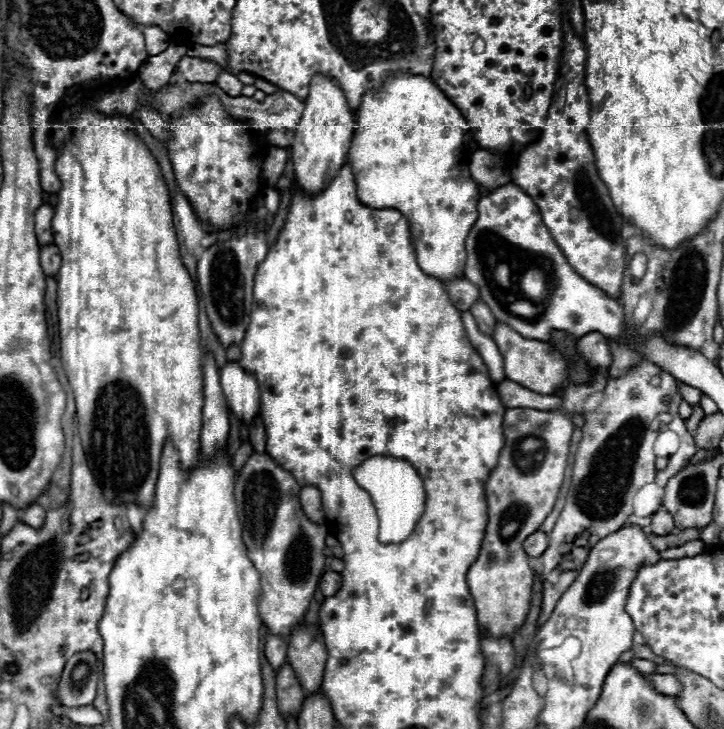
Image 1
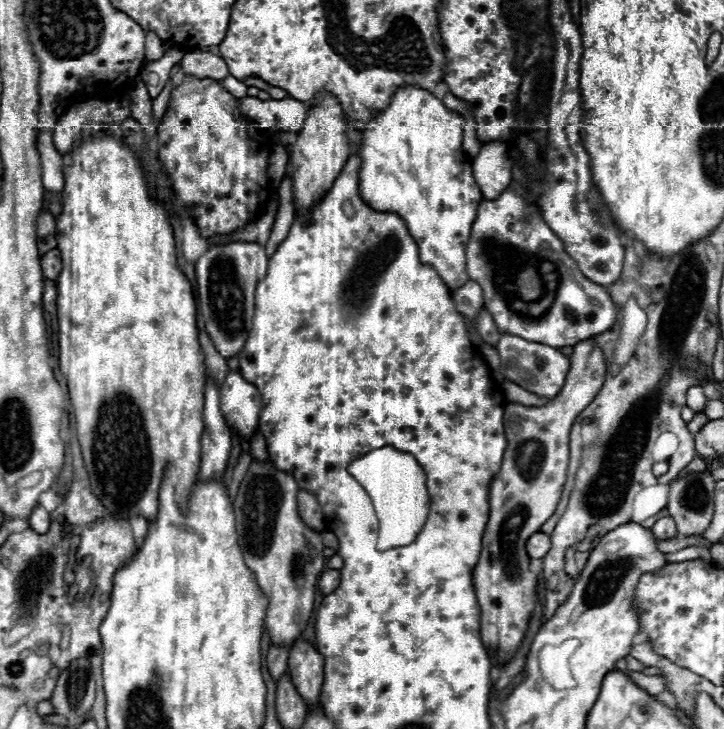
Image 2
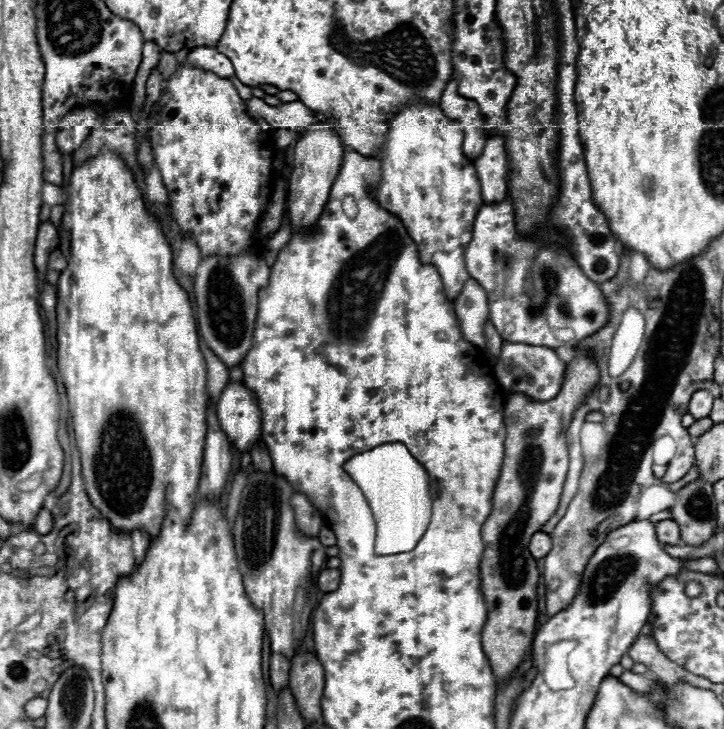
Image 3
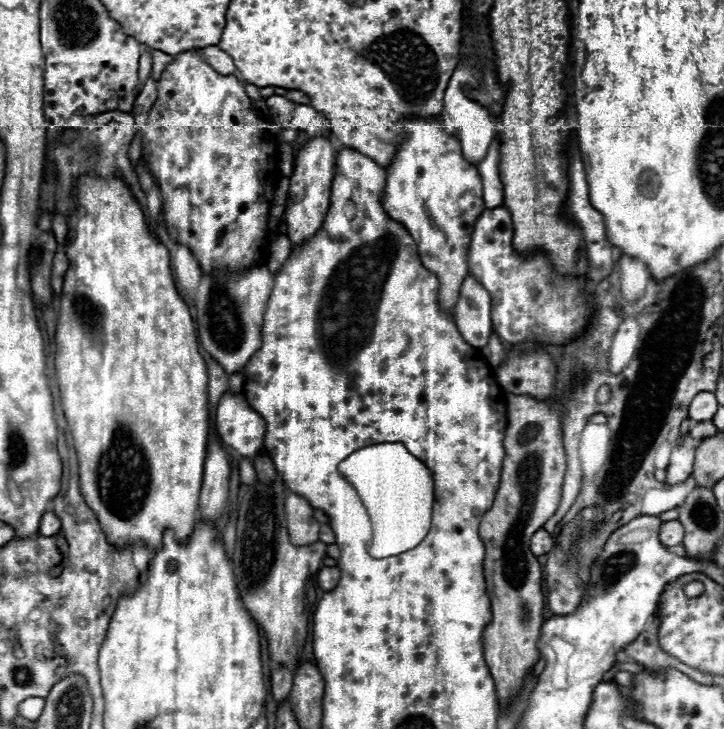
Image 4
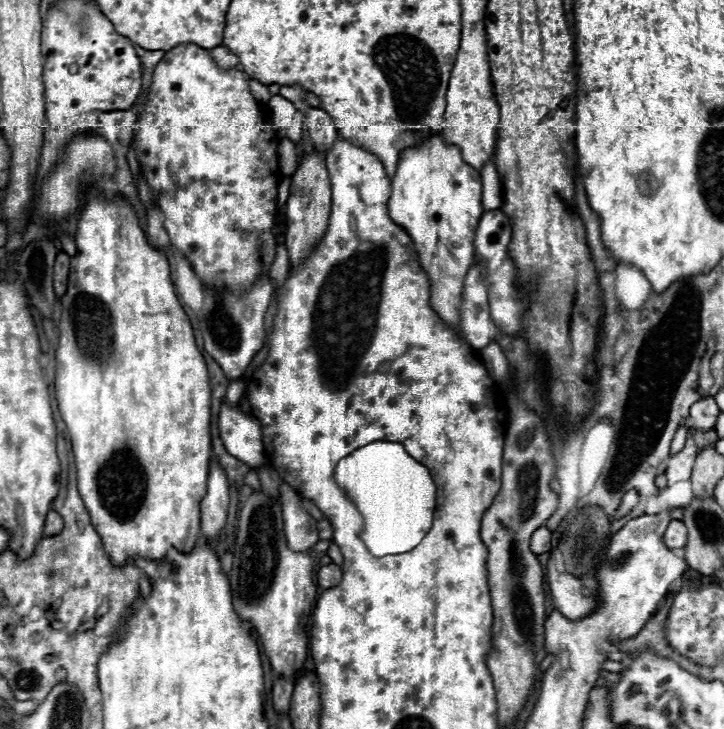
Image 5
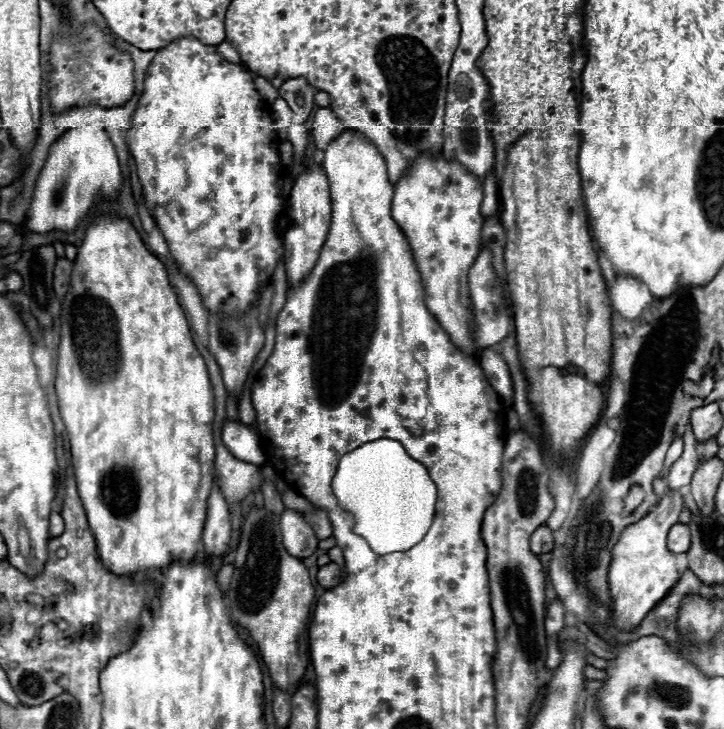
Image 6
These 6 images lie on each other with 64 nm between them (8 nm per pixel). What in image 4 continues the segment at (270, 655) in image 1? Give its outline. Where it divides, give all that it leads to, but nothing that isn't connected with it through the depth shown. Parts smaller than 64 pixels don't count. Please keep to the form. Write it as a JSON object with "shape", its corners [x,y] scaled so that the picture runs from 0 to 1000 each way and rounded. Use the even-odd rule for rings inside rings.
{"shape":[[[378,916],[376,919],[376,955],[384,966],[390,966],[403,947],[403,919],[398,916]]]}

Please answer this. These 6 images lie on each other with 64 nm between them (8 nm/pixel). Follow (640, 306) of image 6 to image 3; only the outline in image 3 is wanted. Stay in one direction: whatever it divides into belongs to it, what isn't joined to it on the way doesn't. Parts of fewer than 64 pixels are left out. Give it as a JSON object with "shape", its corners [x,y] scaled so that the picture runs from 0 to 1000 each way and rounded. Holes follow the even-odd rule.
{"shape":[[[876,346],[876,348],[870,351],[870,368],[867,368],[870,387],[881,392],[881,390],[884,390],[884,387],[892,381],[895,370],[898,370],[898,362],[895,362],[895,357],[892,357],[892,354],[890,354],[884,346]]]}

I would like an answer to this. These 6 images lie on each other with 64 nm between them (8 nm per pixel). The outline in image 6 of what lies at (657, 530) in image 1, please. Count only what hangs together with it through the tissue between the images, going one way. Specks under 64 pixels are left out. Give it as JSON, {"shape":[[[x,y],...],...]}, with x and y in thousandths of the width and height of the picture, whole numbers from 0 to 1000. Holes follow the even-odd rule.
{"shape":[[[934,719],[923,733],[923,752],[931,760],[942,760],[942,757],[953,754],[953,746],[956,746],[953,724],[948,719]]]}

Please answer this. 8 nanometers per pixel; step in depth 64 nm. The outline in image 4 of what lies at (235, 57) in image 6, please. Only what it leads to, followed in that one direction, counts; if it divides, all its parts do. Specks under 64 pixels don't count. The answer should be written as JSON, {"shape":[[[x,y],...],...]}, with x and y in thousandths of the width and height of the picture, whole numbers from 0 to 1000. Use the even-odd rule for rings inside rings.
{"shape":[[[287,63],[285,69],[276,69],[276,74],[282,74],[282,80],[287,82],[287,88],[304,99],[304,102],[323,102],[326,91],[318,74],[312,74],[309,69],[304,69],[301,63]]]}

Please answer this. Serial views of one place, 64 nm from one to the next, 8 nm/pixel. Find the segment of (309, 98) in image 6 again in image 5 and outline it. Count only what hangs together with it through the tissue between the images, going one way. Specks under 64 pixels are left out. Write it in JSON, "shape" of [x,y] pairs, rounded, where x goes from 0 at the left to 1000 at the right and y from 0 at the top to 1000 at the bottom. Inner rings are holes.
{"shape":[[[406,115],[406,118],[390,118],[387,121],[387,132],[392,132],[395,137],[401,137],[406,143],[409,154],[423,154],[428,148],[428,143],[423,137],[423,129],[425,126],[417,118],[412,118],[412,115]]]}

